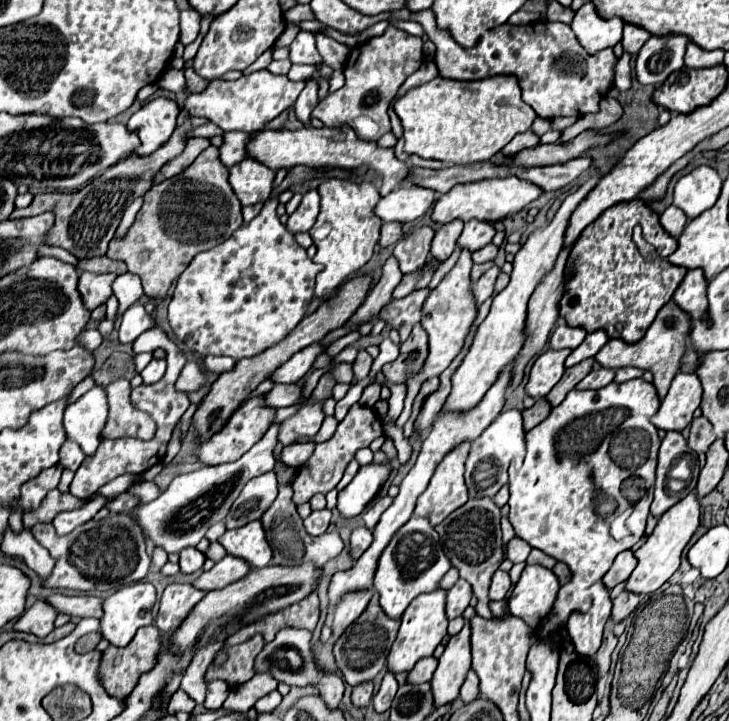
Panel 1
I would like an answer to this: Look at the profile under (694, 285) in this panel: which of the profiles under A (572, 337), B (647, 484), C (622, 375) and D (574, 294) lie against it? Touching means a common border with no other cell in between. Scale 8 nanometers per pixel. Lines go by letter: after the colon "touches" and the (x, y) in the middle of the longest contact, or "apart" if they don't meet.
A: apart
B: apart
C: apart
D: touches (678, 285)

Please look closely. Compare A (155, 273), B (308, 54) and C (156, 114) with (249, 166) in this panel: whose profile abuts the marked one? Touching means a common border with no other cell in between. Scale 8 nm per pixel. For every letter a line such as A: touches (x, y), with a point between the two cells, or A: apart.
A: touches (233, 190)
B: apart
C: apart

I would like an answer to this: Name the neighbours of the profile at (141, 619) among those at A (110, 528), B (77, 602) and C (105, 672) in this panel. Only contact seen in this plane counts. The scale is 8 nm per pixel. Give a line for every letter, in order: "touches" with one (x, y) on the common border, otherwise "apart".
A: touches (127, 584)
B: touches (101, 609)
C: touches (132, 639)

